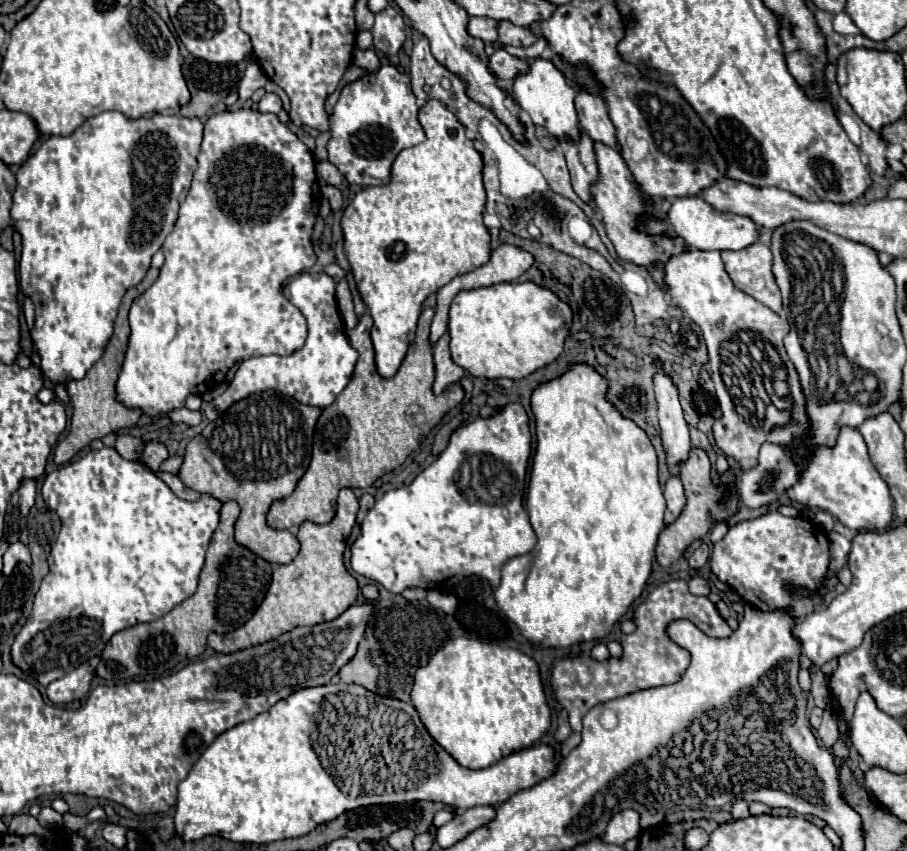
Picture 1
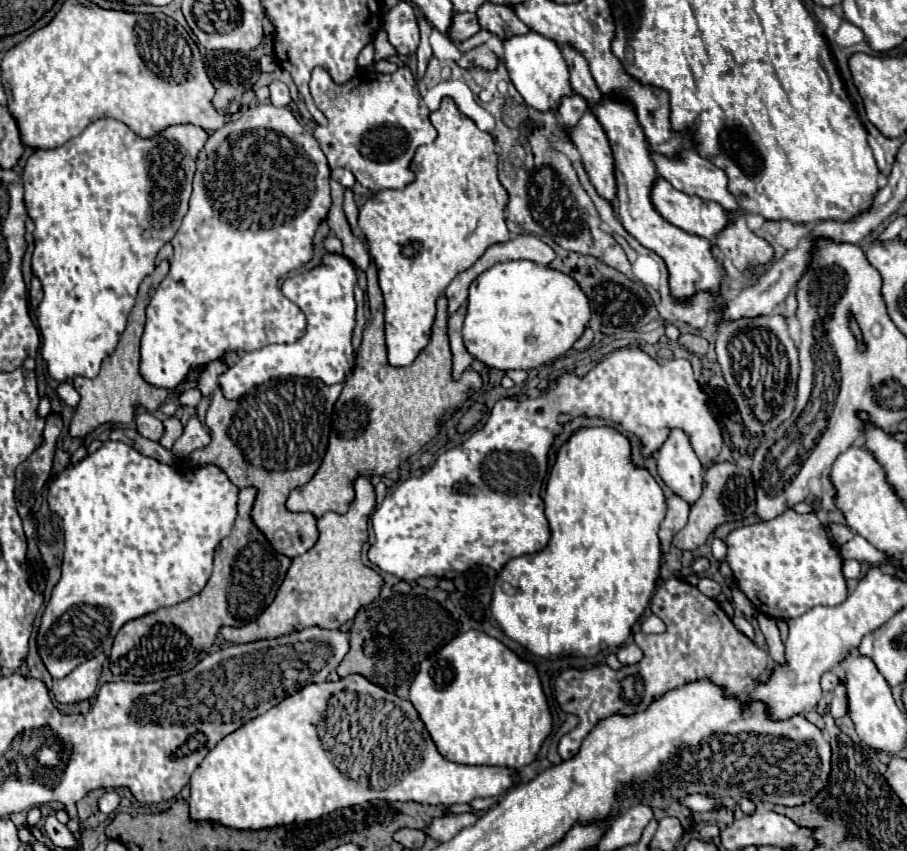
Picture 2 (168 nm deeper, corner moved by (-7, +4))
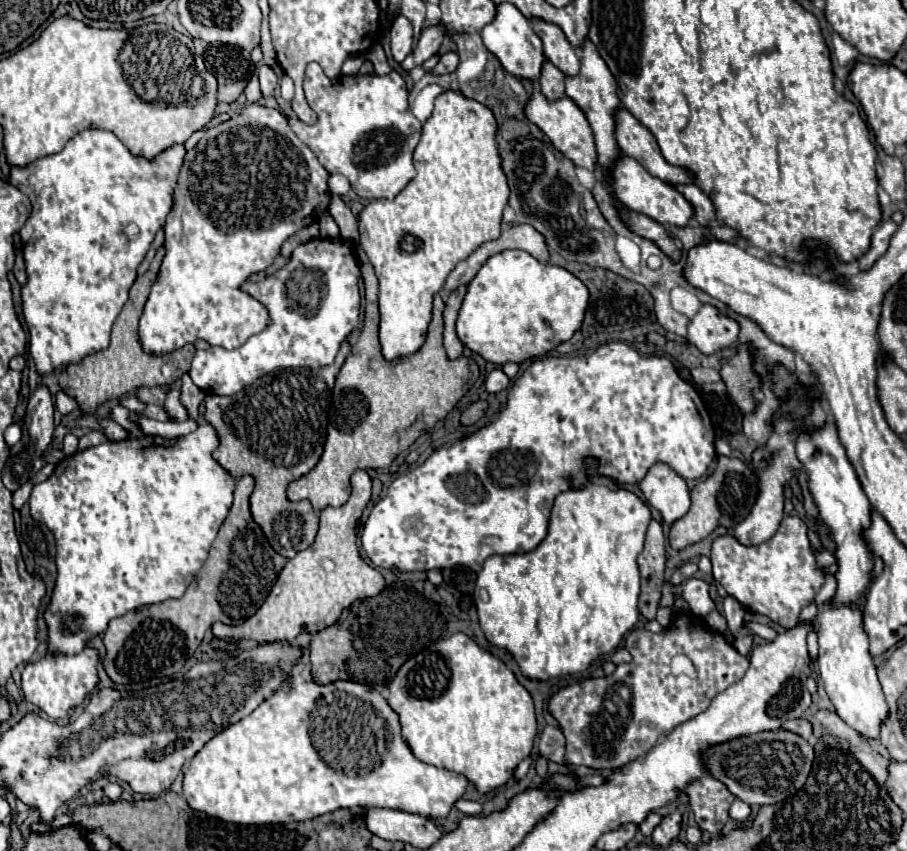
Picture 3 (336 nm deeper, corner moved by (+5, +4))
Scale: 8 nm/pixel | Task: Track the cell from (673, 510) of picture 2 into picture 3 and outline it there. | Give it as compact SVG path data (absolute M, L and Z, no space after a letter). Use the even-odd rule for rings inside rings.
M652 520L646 534L646 544L642 554L638 556L638 568L642 576L642 592L640 592L640 614L646 620L656 618L658 602L662 598L664 584L664 532L662 524Z

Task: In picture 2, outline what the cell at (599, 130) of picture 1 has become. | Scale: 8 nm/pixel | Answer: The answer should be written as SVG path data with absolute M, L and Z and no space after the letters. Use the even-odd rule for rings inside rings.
M564 46L562 56L564 56L564 60L568 64L568 70L570 70L572 90L578 92L582 98L586 98L588 104L598 104L602 100L602 92L598 90L598 86L596 86L596 82L590 74L588 62L572 46Z

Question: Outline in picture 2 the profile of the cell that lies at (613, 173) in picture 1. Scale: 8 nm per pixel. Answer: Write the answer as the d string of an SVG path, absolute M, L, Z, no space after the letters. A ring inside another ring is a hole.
M586 112L578 126L572 128L570 140L582 156L582 164L596 192L606 198L616 208L616 176L614 176L614 156L610 152L610 142L604 128L598 124L592 112Z

